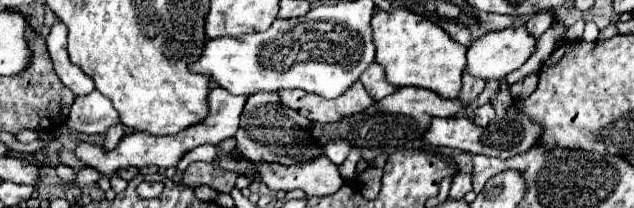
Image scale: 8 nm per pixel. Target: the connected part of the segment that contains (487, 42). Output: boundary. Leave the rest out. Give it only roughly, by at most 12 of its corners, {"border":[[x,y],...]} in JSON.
{"border":[[526,25],[488,33],[468,47],[470,75],[502,79],[538,39]]}

